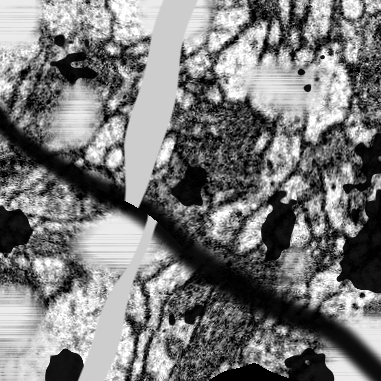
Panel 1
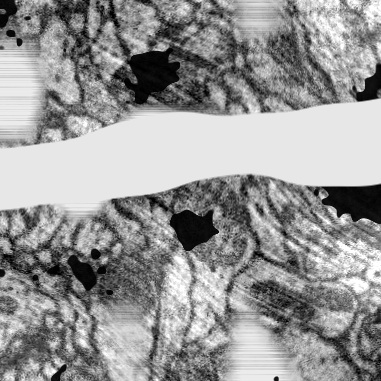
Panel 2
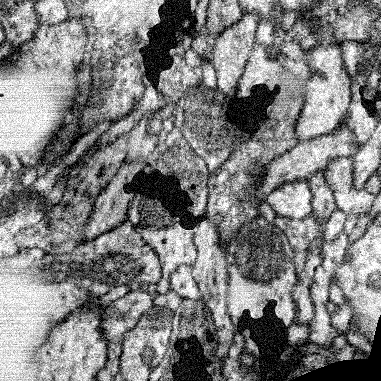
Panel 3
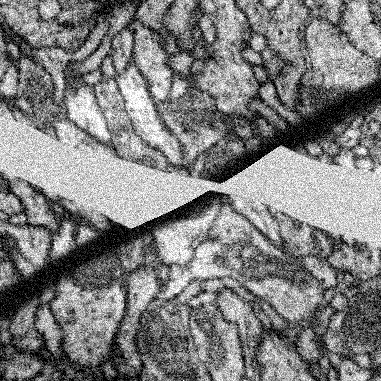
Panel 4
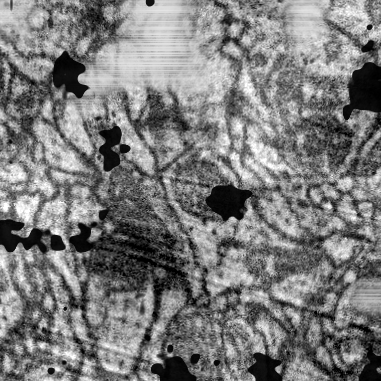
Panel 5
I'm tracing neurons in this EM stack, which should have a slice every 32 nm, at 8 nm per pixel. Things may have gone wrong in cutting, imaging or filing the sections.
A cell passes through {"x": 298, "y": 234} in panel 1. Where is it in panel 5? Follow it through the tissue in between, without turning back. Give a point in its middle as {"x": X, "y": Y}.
{"x": 87, "y": 213}

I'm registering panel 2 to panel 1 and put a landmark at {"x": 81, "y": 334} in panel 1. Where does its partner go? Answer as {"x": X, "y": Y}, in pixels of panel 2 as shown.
{"x": 311, "y": 377}

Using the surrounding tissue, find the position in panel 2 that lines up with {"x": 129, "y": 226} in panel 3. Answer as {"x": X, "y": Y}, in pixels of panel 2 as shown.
{"x": 253, "y": 257}

